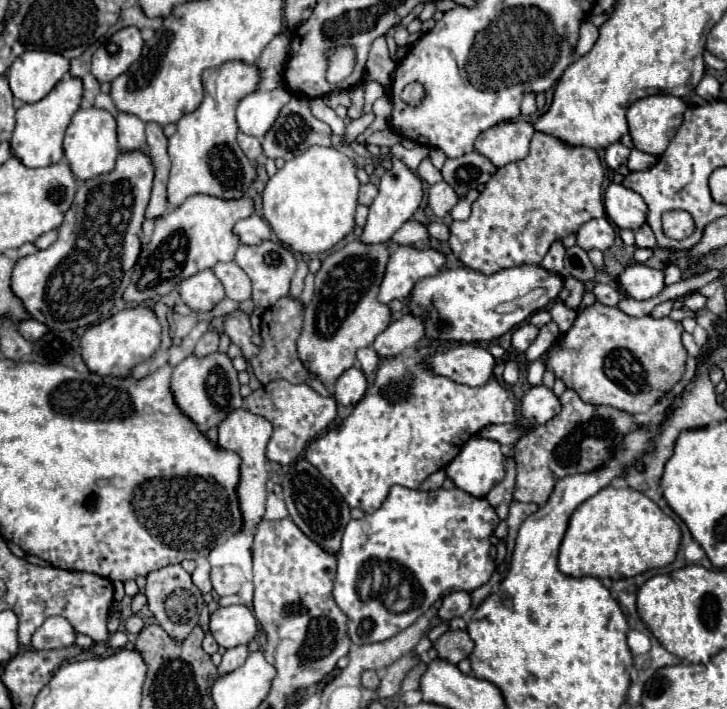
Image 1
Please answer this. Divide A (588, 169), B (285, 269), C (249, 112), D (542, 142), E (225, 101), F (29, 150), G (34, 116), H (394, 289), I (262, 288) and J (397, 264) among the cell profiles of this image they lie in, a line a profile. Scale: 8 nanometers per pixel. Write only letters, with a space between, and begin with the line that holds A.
A D
B I
C
E
F G
H J

